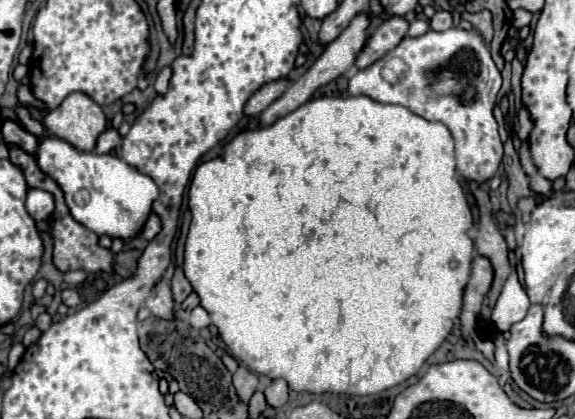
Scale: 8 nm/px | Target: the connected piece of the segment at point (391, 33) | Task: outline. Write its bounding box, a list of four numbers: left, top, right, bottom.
[356,16,408,70]

